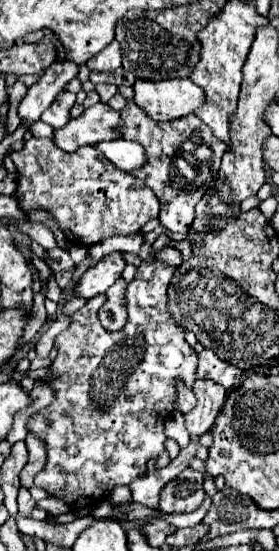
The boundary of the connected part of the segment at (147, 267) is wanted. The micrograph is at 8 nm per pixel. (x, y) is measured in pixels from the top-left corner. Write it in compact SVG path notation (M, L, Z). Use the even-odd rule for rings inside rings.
M157 259L137 267L133 281L127 283L125 289L127 323L121 331L107 331L101 327L97 313L107 297L97 295L71 315L71 325L55 339L59 355L49 367L49 375L43 379L55 391L55 401L31 415L27 431L43 439L47 447L47 463L43 471L35 475L35 485L57 499L67 501L71 507L83 507L91 499L103 499L115 485L129 485L133 479L143 477L147 473L147 461L151 459L157 461L157 469L166 467L171 461L163 445L167 439L163 423L175 409L175 381L181 379L185 387L191 389L197 369L195 349L185 341L183 329L167 311L167 287L175 271L175 267Z

